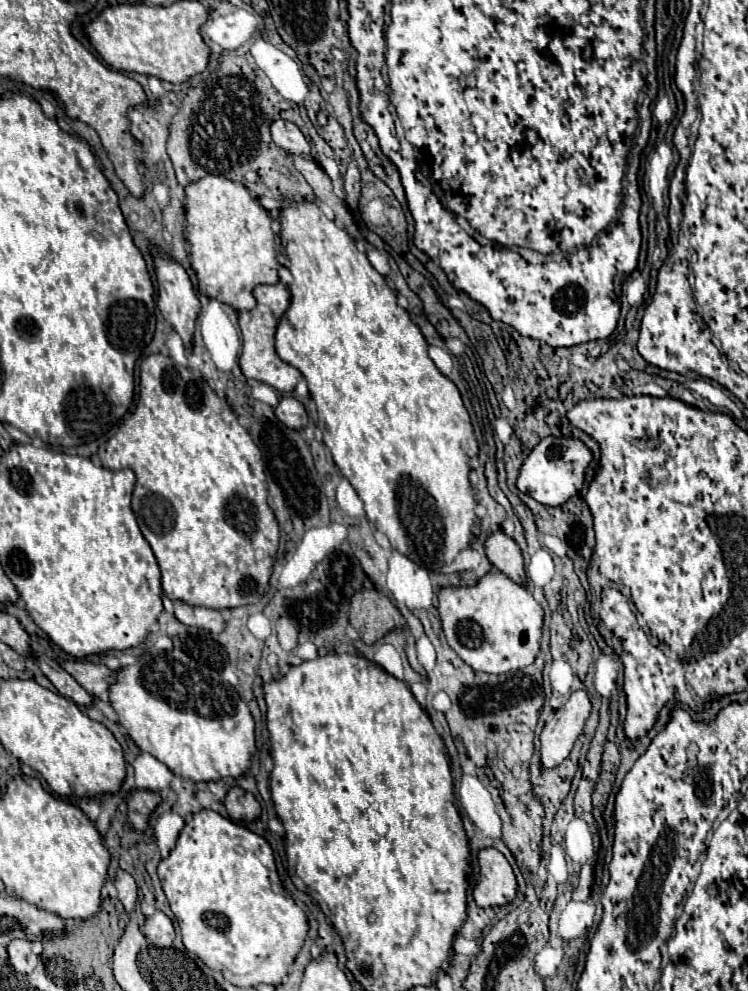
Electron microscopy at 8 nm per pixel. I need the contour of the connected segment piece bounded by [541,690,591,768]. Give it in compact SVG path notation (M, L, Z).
M585 690L571 694L565 706L561 706L541 732L541 764L543 768L555 768L565 758L583 732L583 724L591 712L591 702Z

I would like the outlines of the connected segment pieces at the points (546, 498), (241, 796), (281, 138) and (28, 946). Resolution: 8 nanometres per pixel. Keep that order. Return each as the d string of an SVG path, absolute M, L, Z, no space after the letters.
M543 438L525 458L519 470L517 488L543 506L561 506L571 496L579 494L585 478L585 468L591 462L591 458L593 456L585 448L585 444L581 444L575 438Z
M239 786L229 788L223 804L233 822L251 822L261 814L261 806L255 796Z
M273 120L269 130L271 130L271 136L273 136L273 142L277 146L285 148L289 154L307 154L307 156L311 156L311 146L309 146L307 138L303 136L303 132L293 122Z
M11 940L7 946L7 952L9 952L9 962L21 974L29 974L39 962L37 954L33 952L31 940Z

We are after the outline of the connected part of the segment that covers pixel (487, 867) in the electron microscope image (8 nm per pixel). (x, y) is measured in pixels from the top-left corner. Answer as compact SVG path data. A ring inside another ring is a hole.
M483 848L477 854L479 878L473 886L477 906L503 906L515 898L517 880L507 858L495 848Z

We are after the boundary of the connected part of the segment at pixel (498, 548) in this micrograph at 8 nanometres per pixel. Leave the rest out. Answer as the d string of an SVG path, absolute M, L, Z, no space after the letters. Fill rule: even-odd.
M501 530L489 534L489 538L485 540L485 554L489 562L505 576L509 576L513 582L517 584L527 582L527 576L523 570L523 556L513 538L503 534Z

